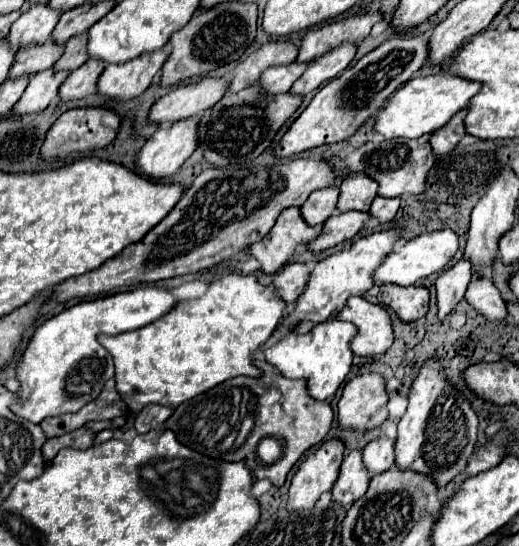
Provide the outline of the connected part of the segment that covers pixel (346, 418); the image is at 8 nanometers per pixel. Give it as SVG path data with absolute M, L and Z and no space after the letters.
M361 374L347 382L339 400L339 424L359 432L379 426L387 418L387 390L381 374Z

